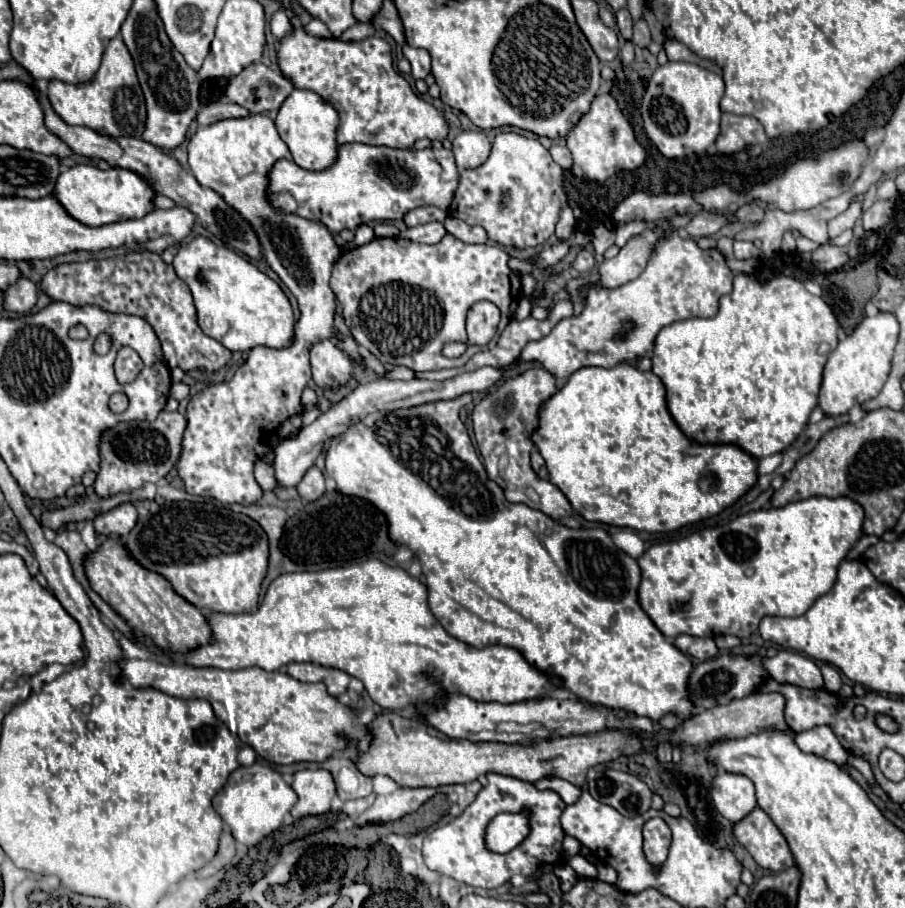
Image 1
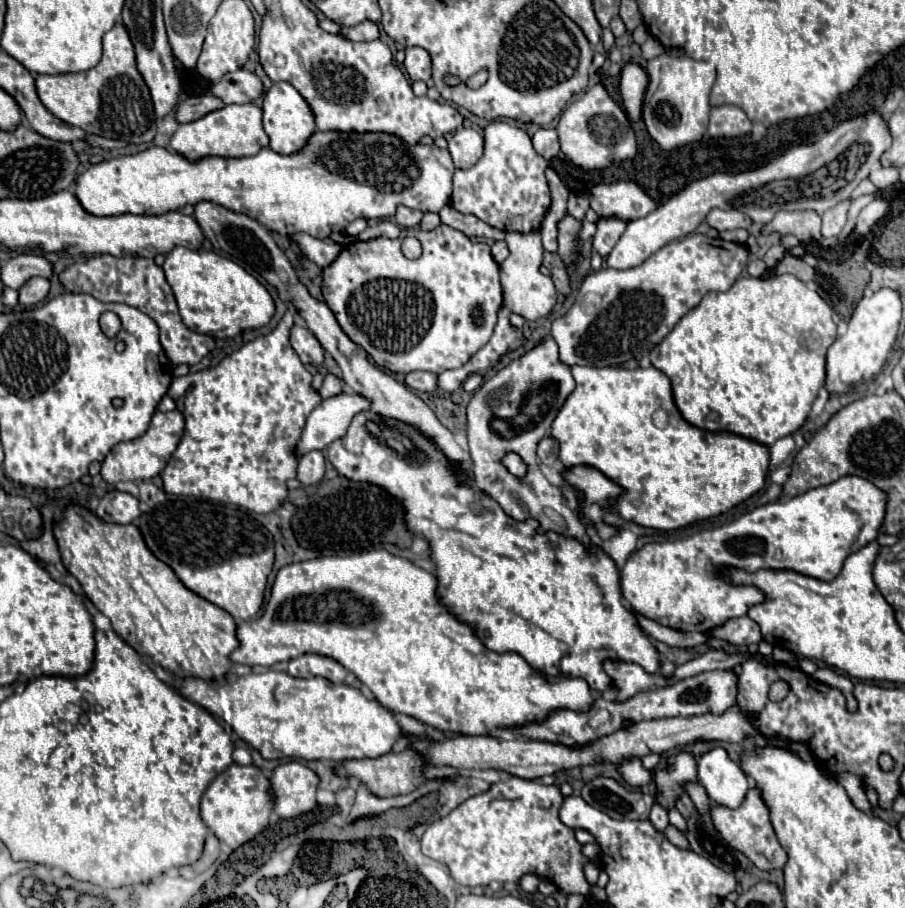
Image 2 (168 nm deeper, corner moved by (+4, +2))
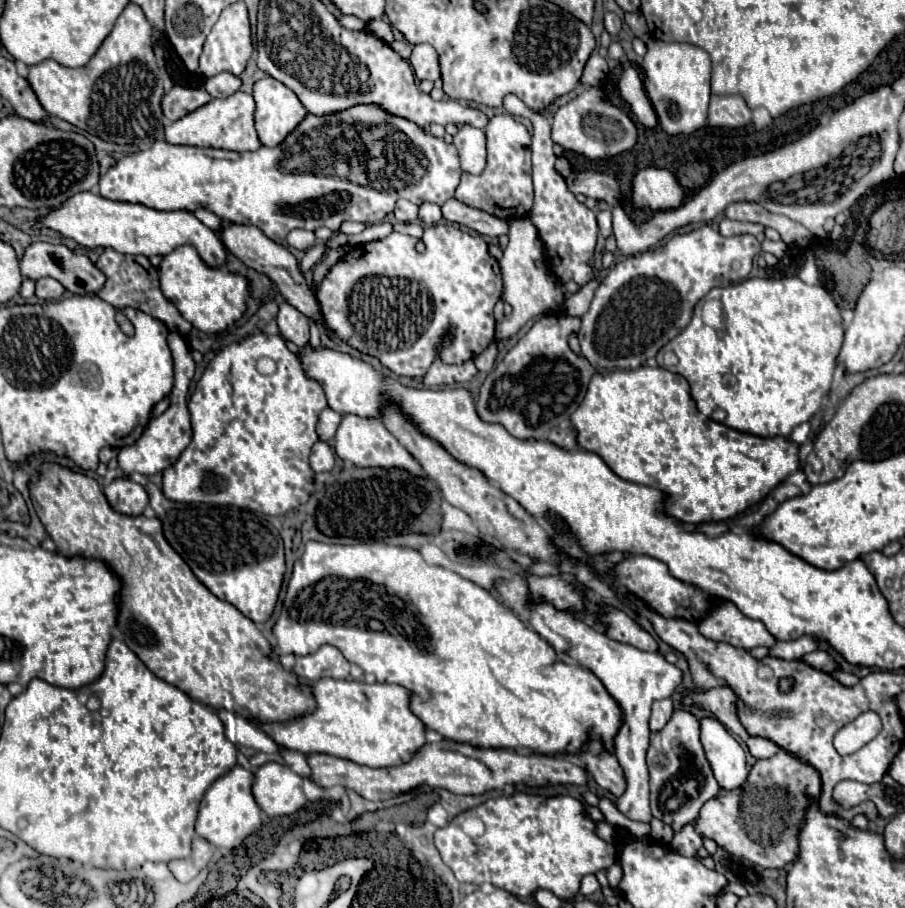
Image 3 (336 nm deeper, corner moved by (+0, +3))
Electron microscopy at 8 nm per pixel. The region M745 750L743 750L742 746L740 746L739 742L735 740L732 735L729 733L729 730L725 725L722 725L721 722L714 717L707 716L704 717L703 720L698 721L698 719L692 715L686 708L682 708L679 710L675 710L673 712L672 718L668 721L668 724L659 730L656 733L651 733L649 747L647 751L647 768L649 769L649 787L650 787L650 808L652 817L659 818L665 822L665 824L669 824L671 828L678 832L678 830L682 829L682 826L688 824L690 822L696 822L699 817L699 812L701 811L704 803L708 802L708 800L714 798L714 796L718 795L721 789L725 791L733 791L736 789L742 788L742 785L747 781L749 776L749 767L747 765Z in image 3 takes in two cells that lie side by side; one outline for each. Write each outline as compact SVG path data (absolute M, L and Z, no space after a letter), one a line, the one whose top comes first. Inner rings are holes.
M686 708L676 709L662 730L651 733L646 760L649 769L649 798L652 817L669 824L675 832L681 830L685 824L696 822L704 803L717 796L721 790L718 781L714 779L714 773L712 773L702 747L700 721Z
M704 717L700 727L702 747L719 787L725 791L742 788L750 769L745 750L727 727L714 717Z

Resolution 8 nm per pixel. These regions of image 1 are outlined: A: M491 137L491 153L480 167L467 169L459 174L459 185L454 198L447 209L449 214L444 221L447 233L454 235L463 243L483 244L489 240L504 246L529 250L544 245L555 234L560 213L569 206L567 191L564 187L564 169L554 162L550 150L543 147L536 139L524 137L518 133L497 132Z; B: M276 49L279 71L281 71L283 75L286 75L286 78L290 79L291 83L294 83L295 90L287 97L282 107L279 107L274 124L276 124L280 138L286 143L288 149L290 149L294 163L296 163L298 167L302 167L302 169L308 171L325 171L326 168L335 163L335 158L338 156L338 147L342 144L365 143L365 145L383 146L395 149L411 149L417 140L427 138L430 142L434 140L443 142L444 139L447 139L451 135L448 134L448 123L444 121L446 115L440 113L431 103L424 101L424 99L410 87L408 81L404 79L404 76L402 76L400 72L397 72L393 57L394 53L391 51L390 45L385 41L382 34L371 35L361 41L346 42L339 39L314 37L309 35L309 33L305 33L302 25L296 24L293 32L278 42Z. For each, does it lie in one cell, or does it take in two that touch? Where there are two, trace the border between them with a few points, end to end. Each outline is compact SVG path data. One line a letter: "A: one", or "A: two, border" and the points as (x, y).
A: two, border (449, 216), (461, 218), (468, 224), (479, 225), (485, 231), (488, 238)
B: two, border (295, 89), (313, 90), (333, 107), (338, 116), (337, 132), (334, 137), (339, 144)

